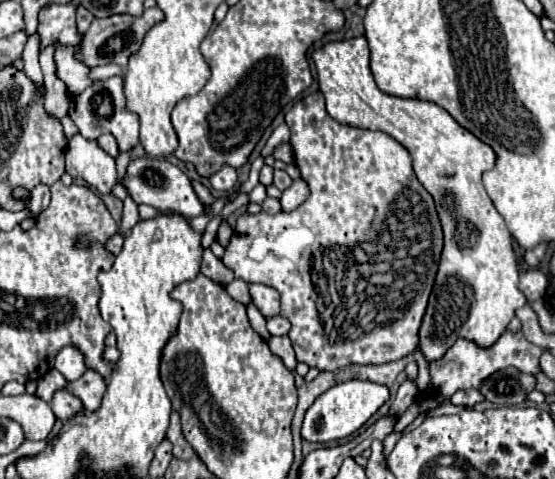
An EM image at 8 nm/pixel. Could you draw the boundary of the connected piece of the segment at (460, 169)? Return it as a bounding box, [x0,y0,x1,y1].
[312,35,528,361]

